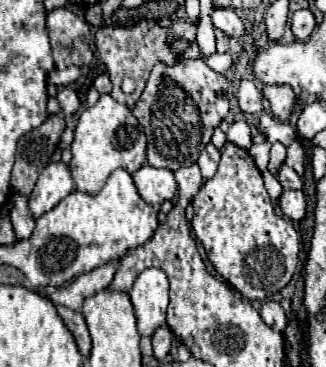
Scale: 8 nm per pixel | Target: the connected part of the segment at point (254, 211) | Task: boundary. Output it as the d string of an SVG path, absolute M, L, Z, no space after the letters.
M226 143L216 175L194 197L192 229L202 241L214 269L246 299L270 299L294 275L300 237L292 221L278 215L248 151Z

